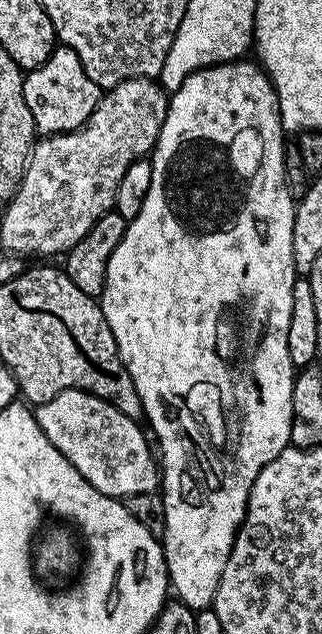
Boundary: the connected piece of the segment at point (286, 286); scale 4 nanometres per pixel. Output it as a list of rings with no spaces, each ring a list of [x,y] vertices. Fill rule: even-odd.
[[[246,61],[221,62],[218,66],[192,72],[184,84],[169,95],[166,119],[152,151],[152,184],[148,184],[144,208],[140,208],[135,218],[127,221],[124,236],[120,244],[116,244],[116,252],[112,252],[112,260],[108,260],[106,287],[100,299],[108,328],[112,328],[112,336],[116,336],[124,368],[136,384],[142,413],[145,421],[150,421],[149,433],[152,438],[154,433],[153,441],[160,455],[160,493],[164,500],[166,525],[160,541],[162,555],[166,558],[168,586],[177,601],[195,612],[213,607],[224,564],[228,564],[234,538],[246,515],[246,501],[252,484],[256,484],[256,476],[260,476],[264,464],[276,460],[276,456],[280,456],[280,452],[290,445],[292,432],[292,388],[296,367],[292,364],[292,356],[288,356],[288,320],[292,320],[292,288],[296,277],[290,243],[296,200],[288,192],[288,184],[284,180],[287,143],[282,142],[284,131],[274,85],[257,61]]]

